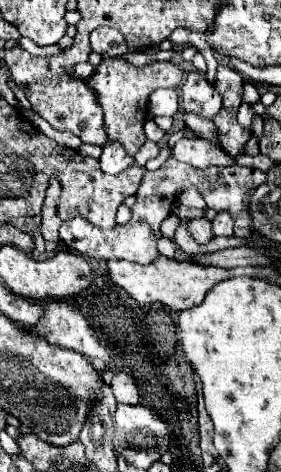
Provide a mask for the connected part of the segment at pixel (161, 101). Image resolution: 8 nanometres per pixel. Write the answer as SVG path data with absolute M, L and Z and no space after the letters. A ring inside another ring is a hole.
M158 88L150 94L152 116L174 116L178 112L178 94L174 88Z

